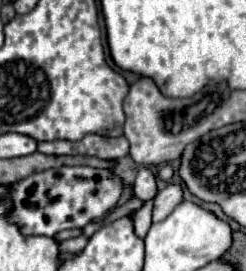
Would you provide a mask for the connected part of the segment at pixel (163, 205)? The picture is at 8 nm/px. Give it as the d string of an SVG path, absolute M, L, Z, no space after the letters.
M168 184L154 198L154 214L152 214L152 220L154 222L164 220L180 202L182 202L182 186L180 184Z

